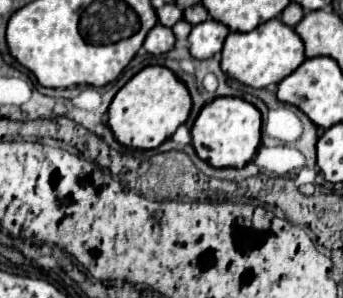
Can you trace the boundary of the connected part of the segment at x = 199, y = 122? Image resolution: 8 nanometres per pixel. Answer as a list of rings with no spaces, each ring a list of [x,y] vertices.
[[[215,98],[201,108],[193,122],[191,138],[201,160],[215,168],[241,168],[253,158],[261,142],[261,114],[253,104],[241,98]]]

